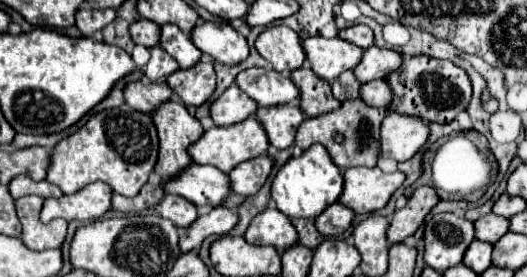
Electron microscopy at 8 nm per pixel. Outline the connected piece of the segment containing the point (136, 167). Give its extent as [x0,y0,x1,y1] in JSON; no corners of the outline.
[46,105,158,197]

